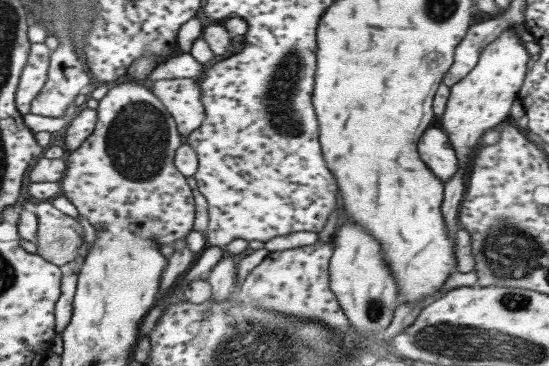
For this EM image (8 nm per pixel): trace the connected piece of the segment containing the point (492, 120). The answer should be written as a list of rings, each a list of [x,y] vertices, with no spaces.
[[[509,26],[503,29],[493,42],[481,49],[475,66],[461,80],[448,87],[446,107],[439,126],[446,134],[449,144],[453,146],[457,162],[459,162],[459,170],[454,172],[449,182],[444,182],[441,201],[445,232],[451,237],[460,229],[460,226],[457,226],[457,210],[465,192],[463,180],[465,180],[469,162],[469,158],[465,156],[471,156],[473,148],[482,145],[479,137],[486,130],[497,129],[508,122],[509,108],[511,108],[511,102],[518,96],[529,58],[530,54],[525,51],[524,43],[519,40],[512,26]]]

